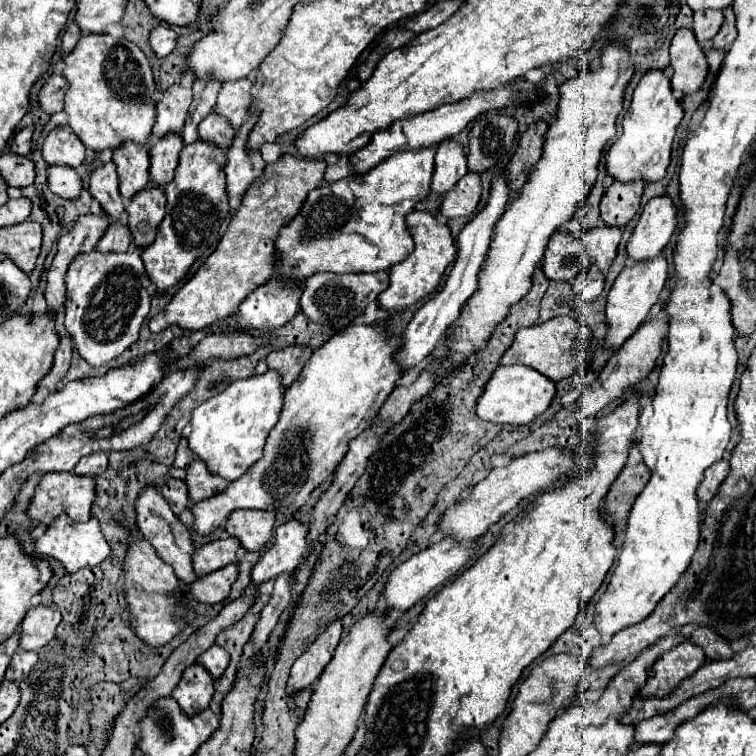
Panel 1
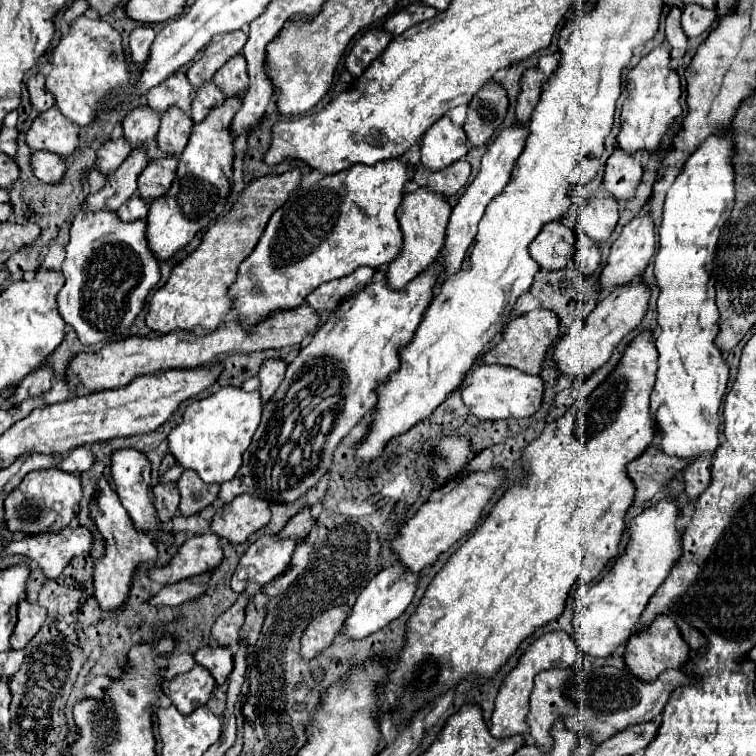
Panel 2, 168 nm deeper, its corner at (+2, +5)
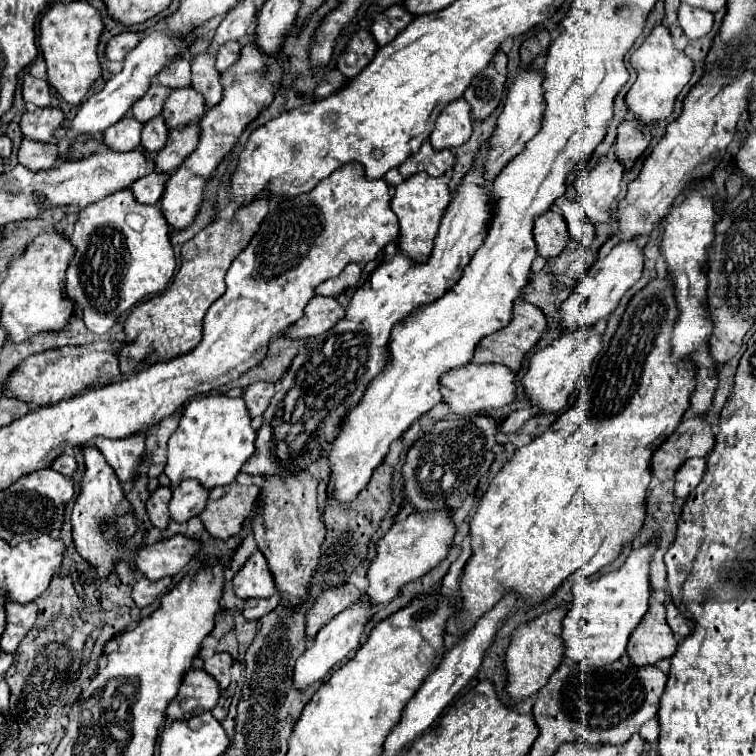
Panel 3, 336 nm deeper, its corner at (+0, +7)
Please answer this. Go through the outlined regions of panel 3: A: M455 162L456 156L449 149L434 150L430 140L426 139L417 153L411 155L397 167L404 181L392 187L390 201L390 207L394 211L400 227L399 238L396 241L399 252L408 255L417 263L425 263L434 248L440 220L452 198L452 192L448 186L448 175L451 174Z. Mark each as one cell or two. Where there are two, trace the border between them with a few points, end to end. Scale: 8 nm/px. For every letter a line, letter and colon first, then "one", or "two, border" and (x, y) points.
A: two, border (447, 175), (445, 173), (440, 176), (432, 176), (425, 171), (418, 171), (404, 178)

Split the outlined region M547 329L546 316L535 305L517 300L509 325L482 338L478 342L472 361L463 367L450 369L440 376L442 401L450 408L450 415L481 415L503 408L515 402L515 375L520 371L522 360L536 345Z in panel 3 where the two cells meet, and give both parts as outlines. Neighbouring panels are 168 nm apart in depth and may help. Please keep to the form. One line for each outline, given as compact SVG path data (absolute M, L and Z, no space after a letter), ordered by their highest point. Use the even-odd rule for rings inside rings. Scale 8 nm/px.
M517 300L514 302L513 315L509 325L503 329L482 338L475 349L472 363L475 364L500 364L511 369L517 374L521 369L522 360L536 345L547 329L546 316L535 305Z
M470 362L463 367L450 369L440 376L442 401L450 408L452 417L487 414L515 402L515 375L511 369L500 364Z

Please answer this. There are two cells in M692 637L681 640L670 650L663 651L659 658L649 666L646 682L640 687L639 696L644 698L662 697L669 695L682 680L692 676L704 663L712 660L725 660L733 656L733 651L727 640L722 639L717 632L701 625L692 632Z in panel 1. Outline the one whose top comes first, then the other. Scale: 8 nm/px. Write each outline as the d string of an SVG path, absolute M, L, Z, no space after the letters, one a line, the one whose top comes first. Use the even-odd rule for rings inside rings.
M701 625L692 632L691 636L689 638L691 642L702 647L707 661L725 660L733 656L733 651L727 640L722 639L717 632L708 626Z
M686 638L670 650L663 651L649 666L646 682L640 687L639 696L644 698L669 695L682 680L692 676L707 662L702 647Z

